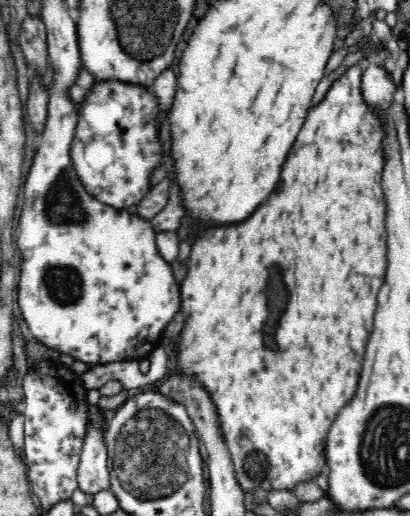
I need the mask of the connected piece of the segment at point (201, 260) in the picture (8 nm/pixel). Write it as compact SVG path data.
M360 63L347 67L345 73L343 73L338 79L336 79L330 86L329 91L325 94L324 99L309 111L307 115L307 121L287 157L287 161L283 163L283 171L281 171L281 179L279 179L279 185L277 189L269 195L269 199L251 215L247 217L243 223L235 223L235 225L217 225L217 227L209 227L209 229L203 229L201 235L197 235L197 239L191 246L190 256L187 260L187 274L183 282L180 284L179 292L181 292L181 309L179 317L183 319L184 326L179 333L179 347L177 347L177 367L183 374L187 376L199 377L199 384L203 384L203 388L207 389L215 408L217 408L217 414L219 414L219 430L221 430L221 436L225 435L227 448L231 452L231 460L233 460L233 466L235 466L235 478L241 485L241 489L244 492L257 492L263 490L268 492L269 490L291 490L302 481L313 480L323 473L323 469L326 469L326 455L324 452L326 437L335 419L335 415L339 413L339 409L351 401L351 397L355 395L355 389L357 389L358 381L360 378L363 367L363 353L365 353L365 345L367 345L367 339L371 335L371 329L373 329L373 315L375 315L375 309L377 309L377 293L385 281L385 271L387 269L387 228L386 217L387 206L385 206L385 194L383 194L383 186L381 186L381 173L383 173L383 167L385 167L386 152L383 147L383 141L385 141L385 128L380 121L380 115L375 112L375 109L370 109L370 106L365 102L363 93L361 90L361 77L363 77L363 65Z

